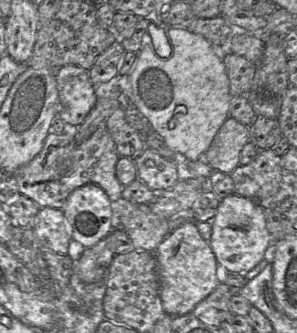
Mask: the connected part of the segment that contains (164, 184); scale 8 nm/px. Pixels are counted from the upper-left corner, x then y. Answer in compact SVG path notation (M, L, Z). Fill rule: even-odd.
M145 148L135 158L135 165L137 167L138 179L152 191L166 190L178 181L176 164L152 149Z

